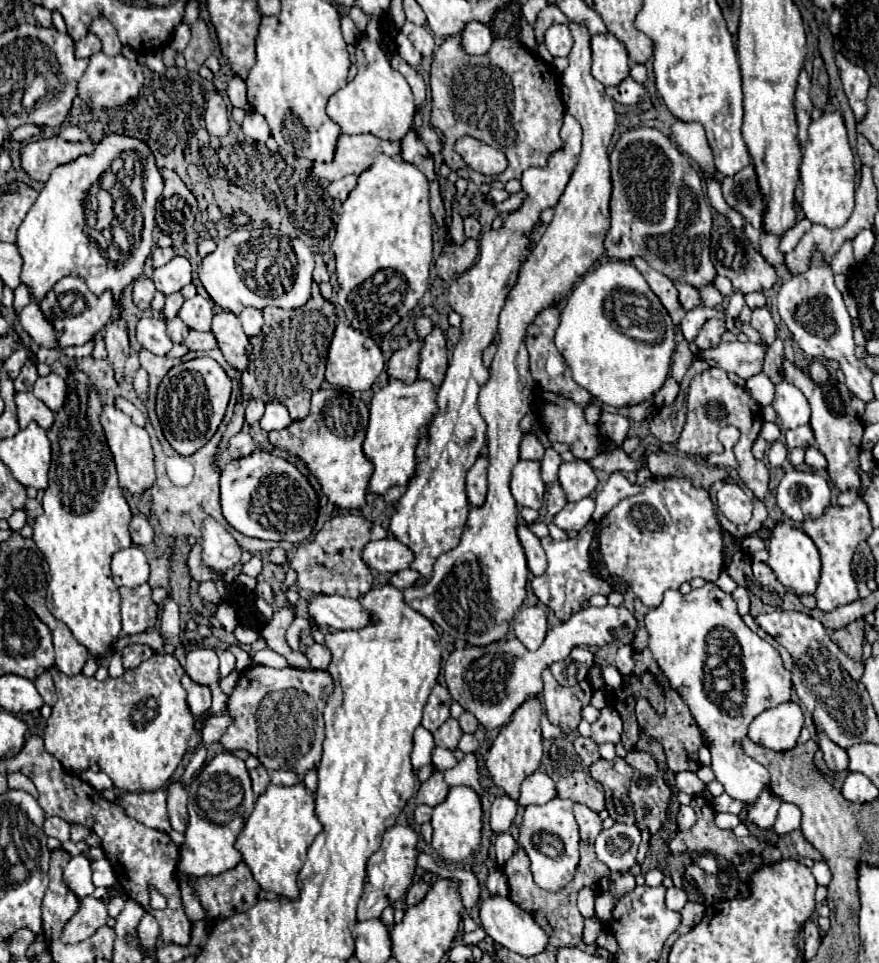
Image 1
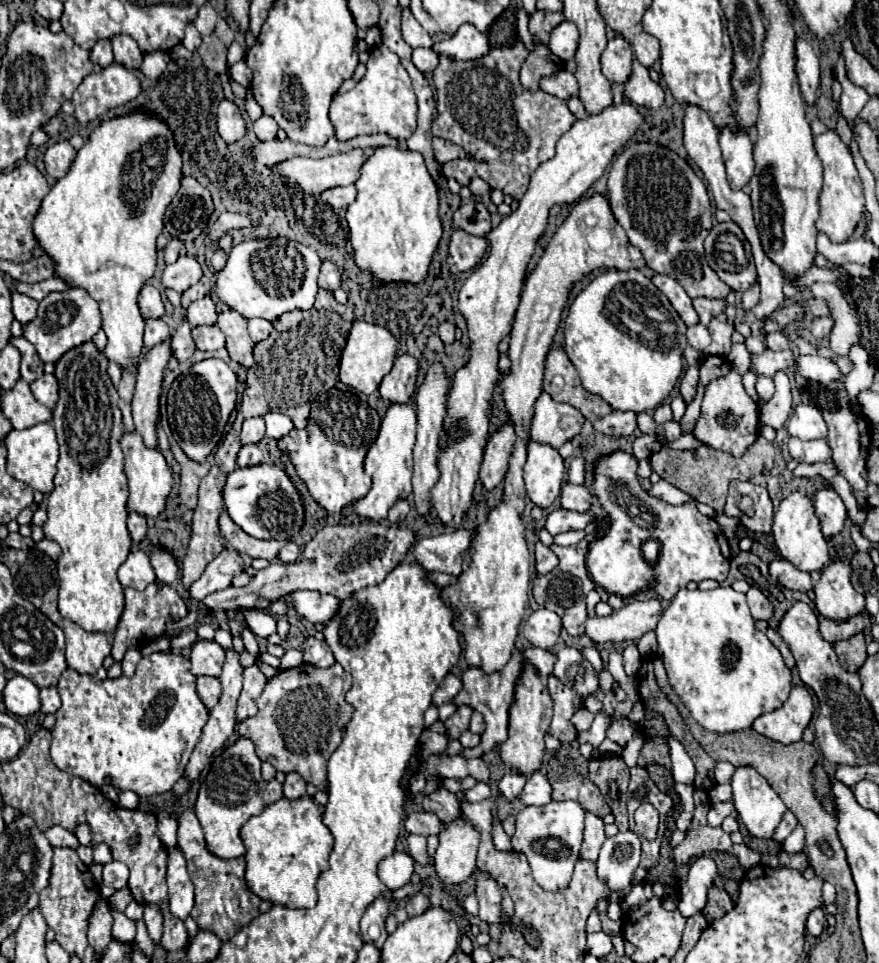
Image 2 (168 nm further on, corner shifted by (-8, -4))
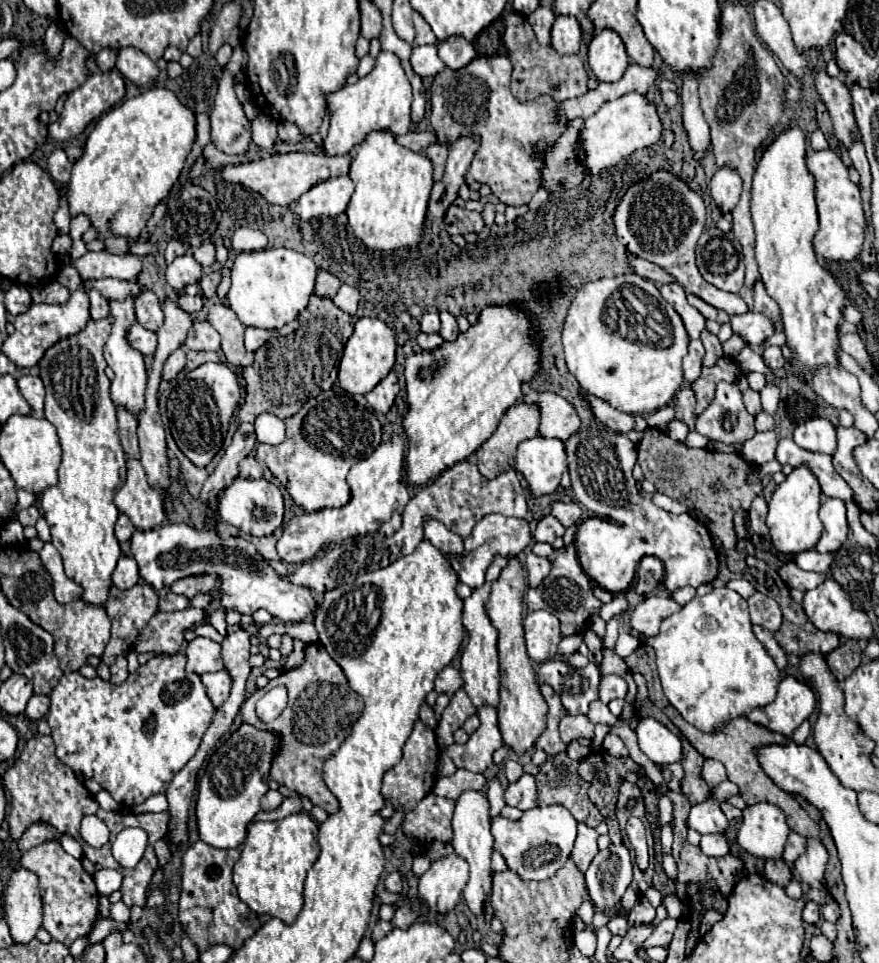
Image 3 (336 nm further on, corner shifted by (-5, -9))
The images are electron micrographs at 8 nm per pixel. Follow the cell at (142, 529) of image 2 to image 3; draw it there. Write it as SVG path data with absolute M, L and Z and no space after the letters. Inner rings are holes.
M123 513L119 515L119 519L117 519L117 525L115 525L115 537L117 537L117 541L119 543L125 543L125 541L129 541L129 537L135 533L135 527L133 527L133 523L129 521L129 517L125 517Z

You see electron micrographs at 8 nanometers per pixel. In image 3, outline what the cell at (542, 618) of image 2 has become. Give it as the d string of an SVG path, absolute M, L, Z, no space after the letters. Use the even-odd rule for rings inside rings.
M531 611L525 621L525 643L527 653L535 663L549 661L557 655L557 645L561 641L559 619L549 611Z

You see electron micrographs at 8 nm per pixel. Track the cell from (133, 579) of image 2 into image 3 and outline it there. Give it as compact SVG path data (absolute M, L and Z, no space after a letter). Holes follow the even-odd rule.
M125 555L119 557L117 567L111 575L111 581L119 589L131 589L133 585L137 585L139 573L137 573L137 563L133 561L133 557L125 557Z

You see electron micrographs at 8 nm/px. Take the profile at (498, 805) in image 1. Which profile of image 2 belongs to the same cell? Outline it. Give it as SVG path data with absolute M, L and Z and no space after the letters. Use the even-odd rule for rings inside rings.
M510 772L500 780L498 788L500 788L500 794L506 798L506 802L512 802L520 796L520 792L524 790L524 784L526 784L526 776Z

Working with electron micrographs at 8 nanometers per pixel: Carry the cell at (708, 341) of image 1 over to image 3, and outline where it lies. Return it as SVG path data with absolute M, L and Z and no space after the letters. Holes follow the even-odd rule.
M703 331L703 333L701 333L701 343L703 343L705 351L707 351L707 355L705 355L705 359L703 359L703 365L705 365L705 367L715 365L715 361L717 361L719 357L723 357L723 347L721 347L721 341L719 341L713 333Z

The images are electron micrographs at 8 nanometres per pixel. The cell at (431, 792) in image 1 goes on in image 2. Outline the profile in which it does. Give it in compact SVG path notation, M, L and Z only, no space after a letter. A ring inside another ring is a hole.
M440 786L436 792L424 796L422 806L426 812L434 812L442 822L448 822L460 814L460 804L458 804L456 796L450 790L446 790L444 786Z

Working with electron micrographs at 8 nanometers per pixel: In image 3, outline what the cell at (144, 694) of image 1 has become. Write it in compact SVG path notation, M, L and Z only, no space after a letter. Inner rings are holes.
M175 653L175 655L155 655L155 657L151 657L135 673L131 673L127 677L127 681L121 683L121 685L113 685L109 681L103 681L101 677L87 679L87 677L83 677L79 673L67 673L67 675L63 675L61 681L59 681L59 685L51 693L51 709L47 713L47 721L49 721L51 729L53 729L51 737L53 737L55 745L57 745L57 757L59 759L65 765L69 765L75 773L81 771L85 775L85 779L95 779L119 805L133 807L133 805L143 803L147 797L151 797L155 793L165 793L167 791L169 781L173 779L173 775L177 771L181 771L189 763L189 759L195 755L195 751L197 751L197 747L201 743L201 737L205 735L205 729L209 727L209 721L213 719L213 713L215 713L215 707L213 707L213 703L209 701L209 697L205 693L205 685L201 683L201 677L197 673L187 673L185 671L185 655Z

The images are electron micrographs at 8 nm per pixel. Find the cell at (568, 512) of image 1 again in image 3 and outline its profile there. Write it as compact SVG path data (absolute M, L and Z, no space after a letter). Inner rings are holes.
M545 515L537 527L535 527L535 541L543 541L543 543L553 543L557 537L561 537L565 533L565 527L553 517L553 515Z

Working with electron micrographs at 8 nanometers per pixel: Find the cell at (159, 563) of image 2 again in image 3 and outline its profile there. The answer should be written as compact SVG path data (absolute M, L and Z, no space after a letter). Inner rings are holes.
M169 523L151 531L135 531L129 539L129 553L137 561L141 579L157 591L171 587L179 579L207 573L221 579L219 605L225 611L251 615L263 607L285 623L297 623L317 609L317 601L307 587L293 585L289 579L281 577L261 557L255 545L239 535L223 539L213 529L195 529L193 525L185 523Z

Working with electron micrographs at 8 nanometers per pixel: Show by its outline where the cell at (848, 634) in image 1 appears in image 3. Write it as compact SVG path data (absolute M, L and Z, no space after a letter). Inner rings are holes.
M849 639L845 643L841 643L837 649L833 649L827 657L827 665L831 669L831 673L843 681L847 679L861 663L861 649L859 643L855 639Z

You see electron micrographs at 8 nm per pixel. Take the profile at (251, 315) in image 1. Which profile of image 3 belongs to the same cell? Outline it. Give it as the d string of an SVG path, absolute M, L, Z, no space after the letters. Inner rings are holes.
M247 327L245 329L245 349L247 351L257 351L269 337L271 337L271 331L267 331L267 329Z

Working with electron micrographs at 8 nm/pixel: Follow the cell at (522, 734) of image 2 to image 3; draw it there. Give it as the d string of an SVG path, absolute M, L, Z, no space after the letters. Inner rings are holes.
M509 557L509 563L503 567L499 579L491 583L491 593L487 599L487 617L493 627L499 631L497 649L499 649L499 671L501 671L501 703L497 707L499 713L499 729L505 745L509 745L517 753L525 753L533 749L537 737L545 731L547 721L547 705L539 691L535 671L531 667L531 659L525 651L523 639L523 593L525 593L525 571L517 557Z

